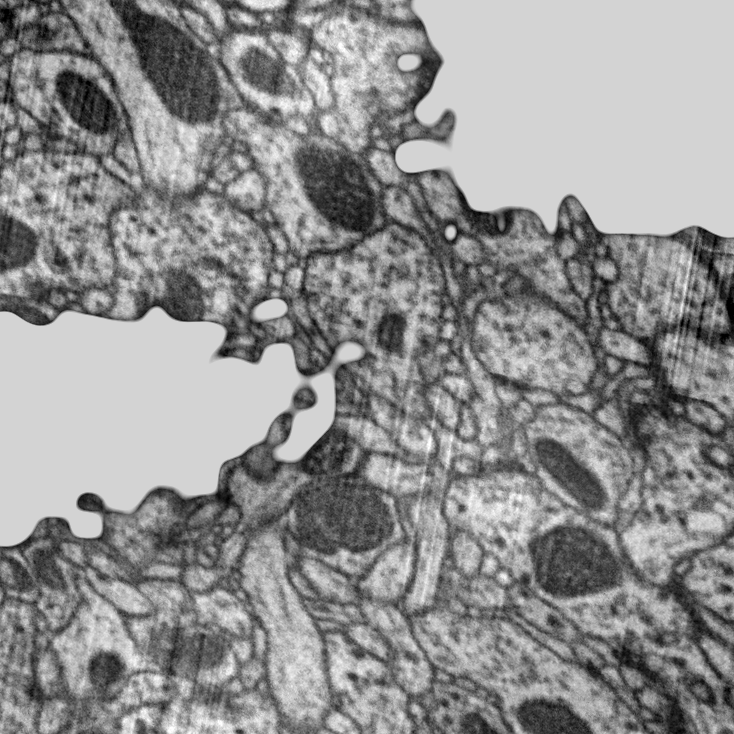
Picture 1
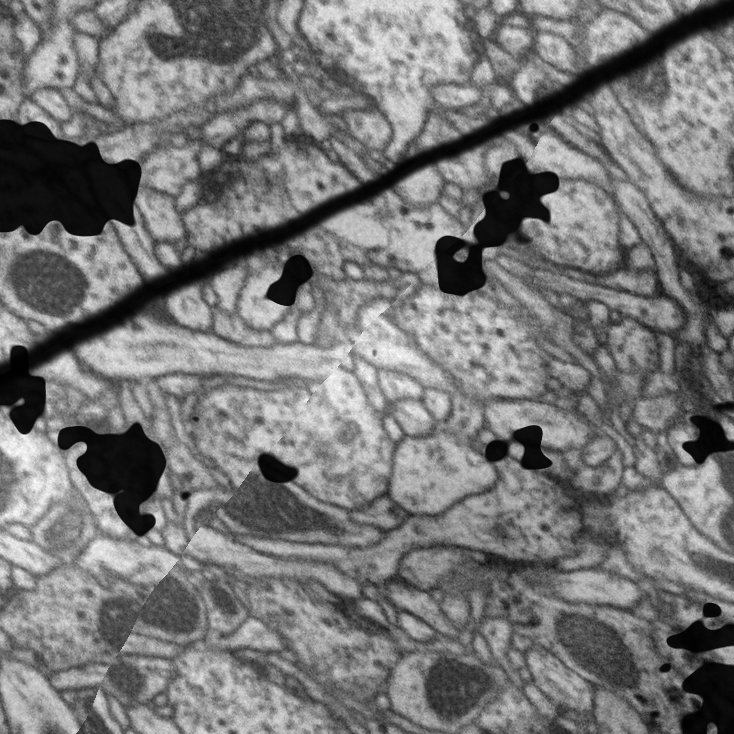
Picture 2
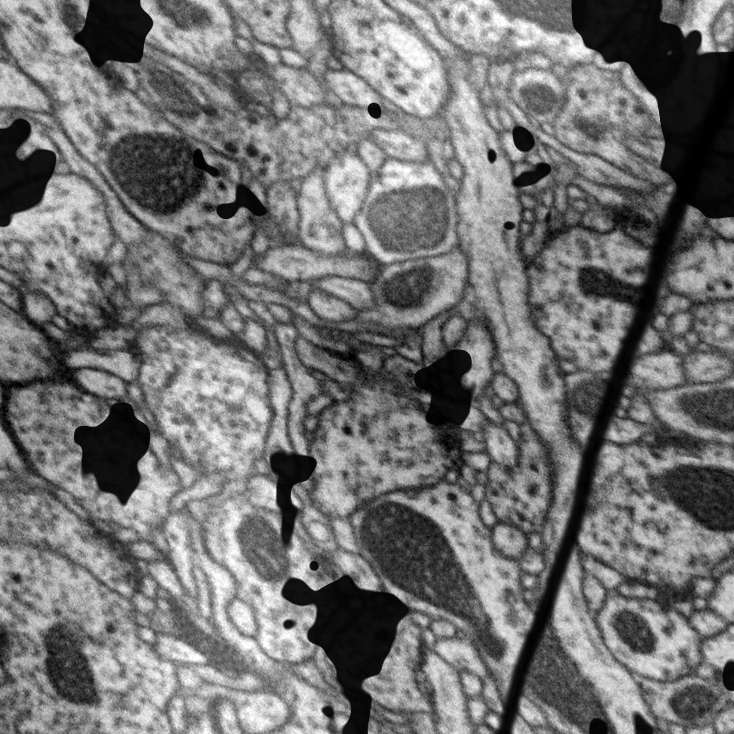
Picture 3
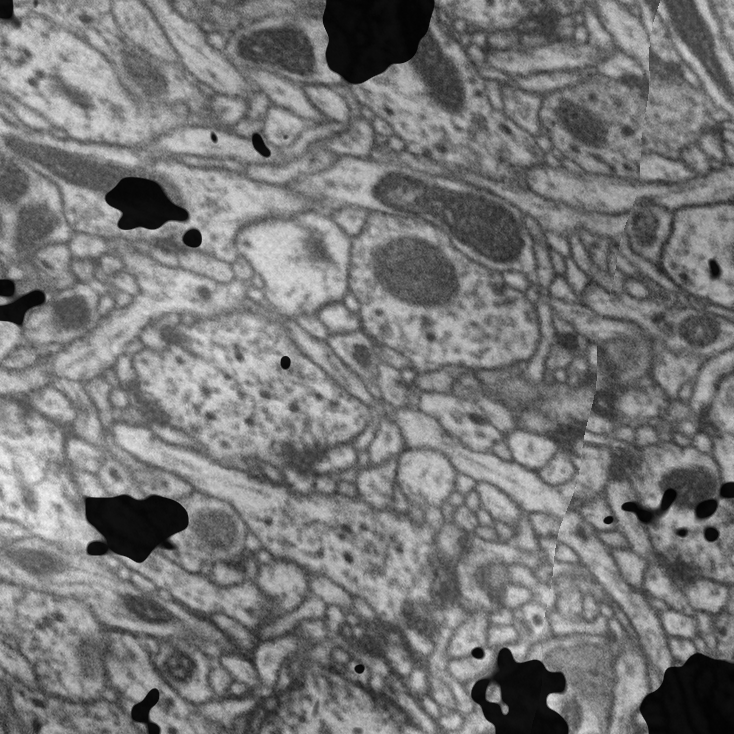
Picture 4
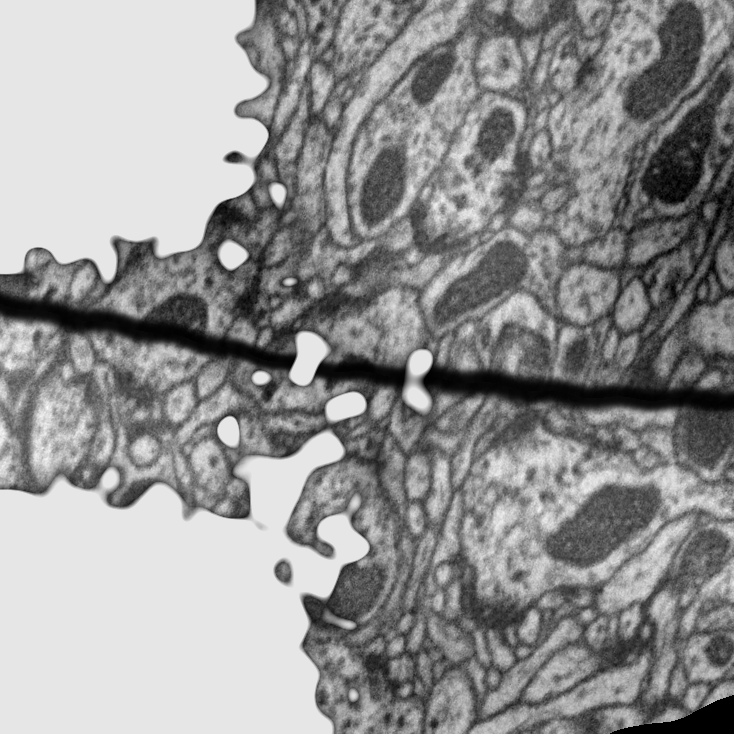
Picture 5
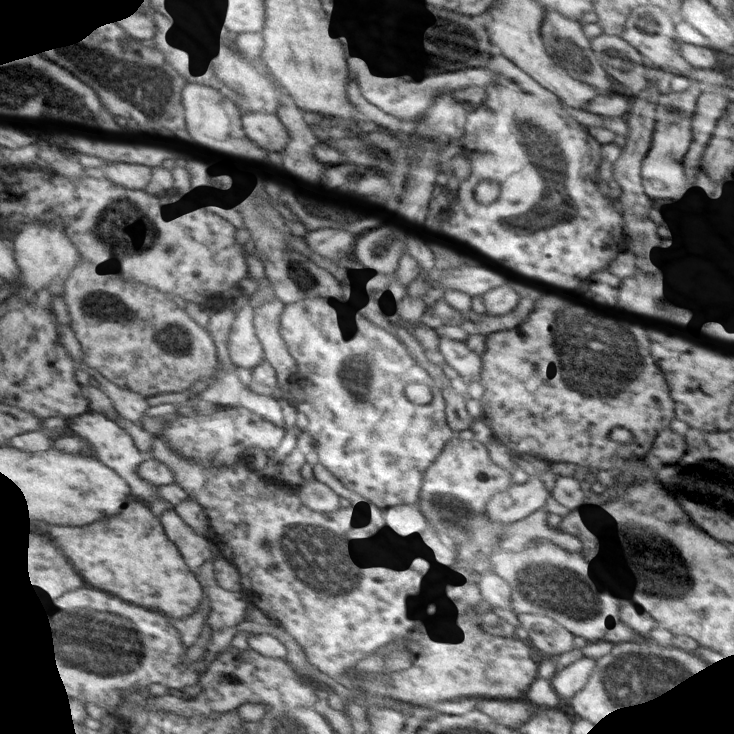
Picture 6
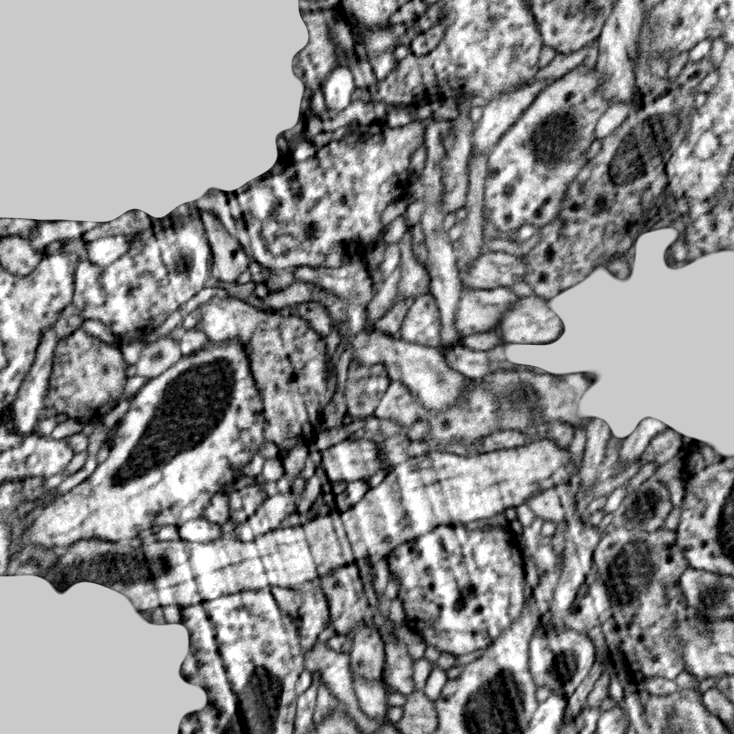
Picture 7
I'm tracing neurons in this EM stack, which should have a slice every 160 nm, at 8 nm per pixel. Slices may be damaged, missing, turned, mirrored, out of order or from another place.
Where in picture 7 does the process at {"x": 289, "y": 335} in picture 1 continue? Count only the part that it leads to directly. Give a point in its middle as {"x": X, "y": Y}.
{"x": 267, "y": 518}

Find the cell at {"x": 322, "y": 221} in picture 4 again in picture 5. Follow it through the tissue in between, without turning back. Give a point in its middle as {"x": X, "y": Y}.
{"x": 584, "y": 296}

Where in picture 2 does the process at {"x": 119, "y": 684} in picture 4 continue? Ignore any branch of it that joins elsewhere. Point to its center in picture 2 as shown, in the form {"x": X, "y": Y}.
{"x": 552, "y": 49}

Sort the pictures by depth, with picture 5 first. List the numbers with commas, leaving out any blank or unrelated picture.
5, 6, 1, 3, 7, 2, 4

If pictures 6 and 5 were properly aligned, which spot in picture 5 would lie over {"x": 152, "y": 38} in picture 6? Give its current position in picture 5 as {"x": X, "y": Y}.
{"x": 717, "y": 185}

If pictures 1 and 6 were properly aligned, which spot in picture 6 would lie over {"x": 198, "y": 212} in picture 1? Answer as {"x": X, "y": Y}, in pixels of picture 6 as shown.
{"x": 586, "y": 432}

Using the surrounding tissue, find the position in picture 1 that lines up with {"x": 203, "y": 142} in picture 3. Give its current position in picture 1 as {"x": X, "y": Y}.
{"x": 537, "y": 592}

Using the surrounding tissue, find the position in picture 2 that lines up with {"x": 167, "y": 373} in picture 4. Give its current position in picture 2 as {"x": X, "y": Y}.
{"x": 572, "y": 346}

